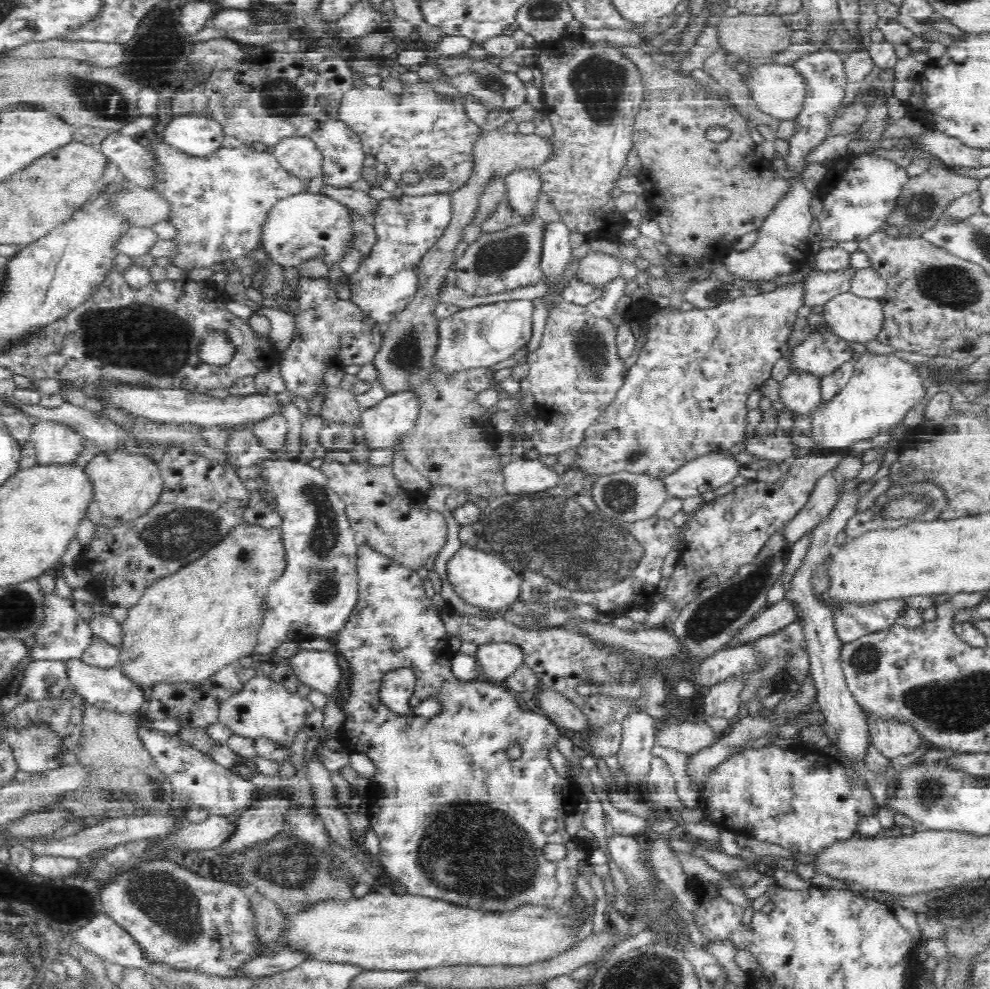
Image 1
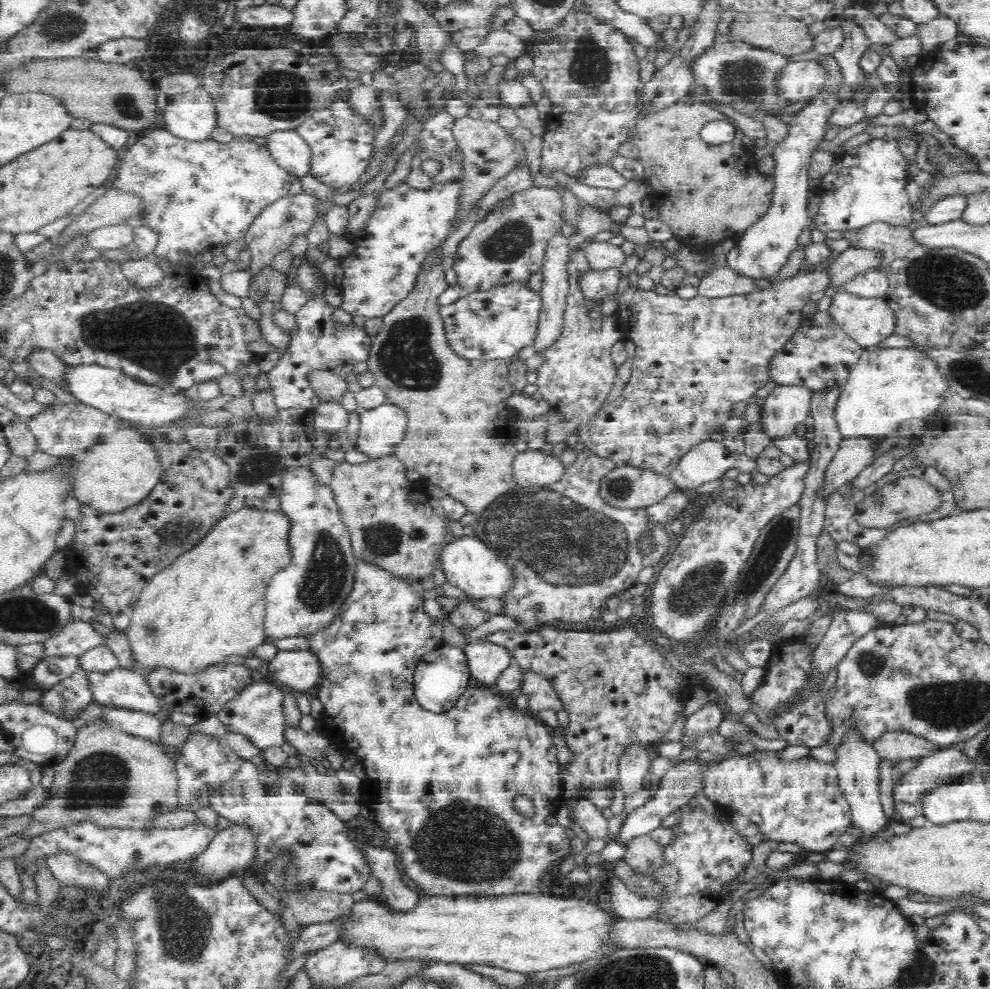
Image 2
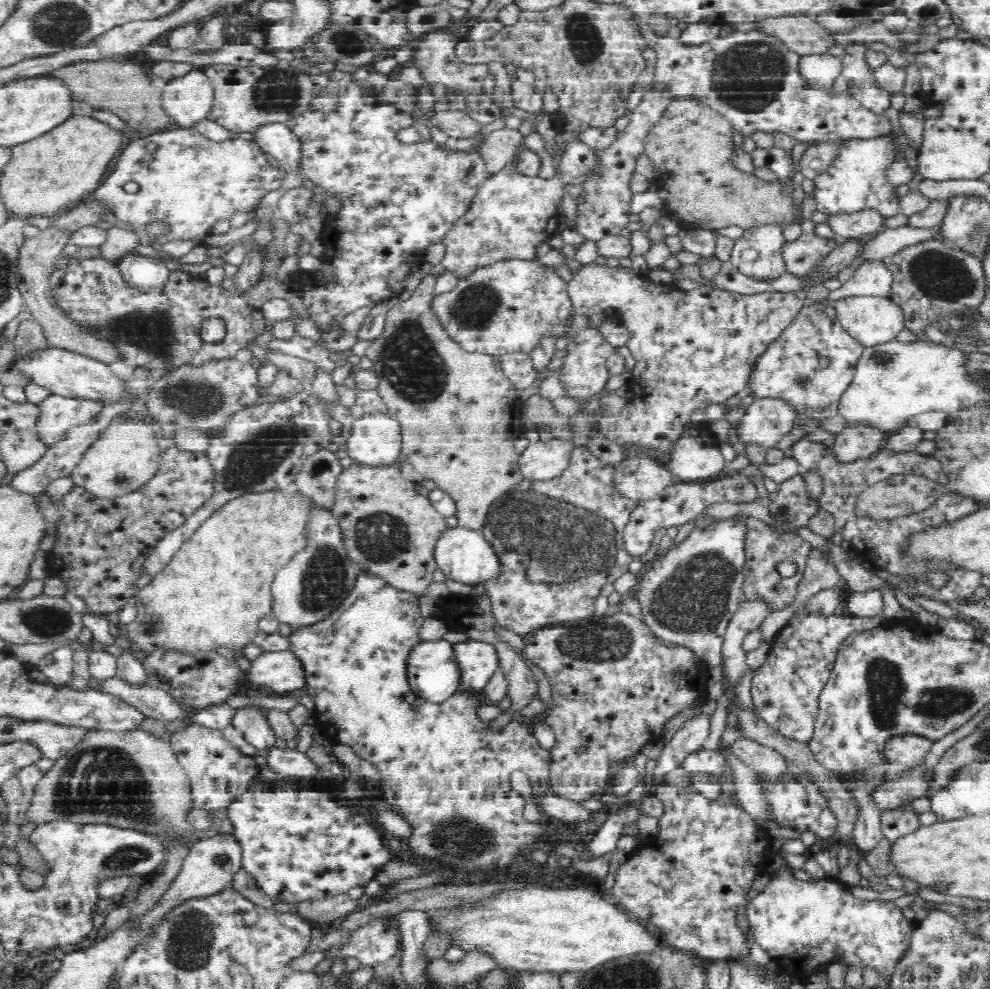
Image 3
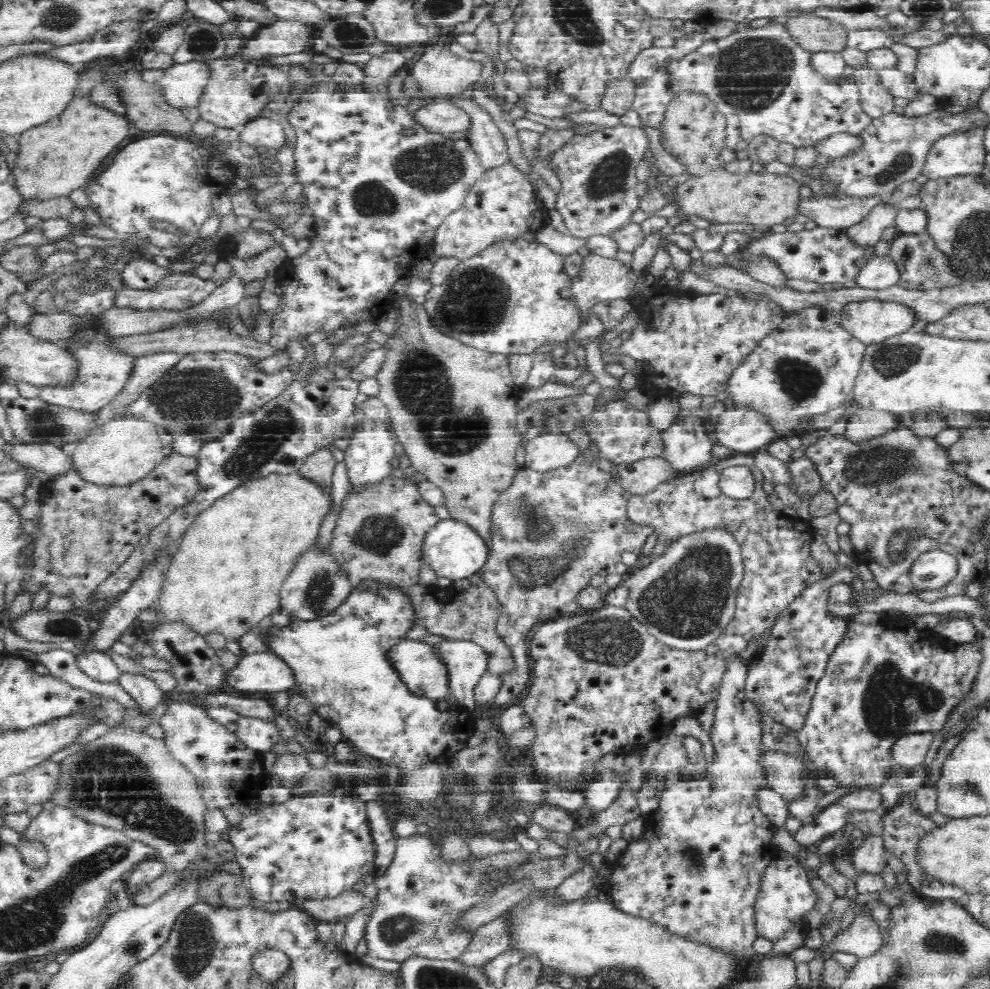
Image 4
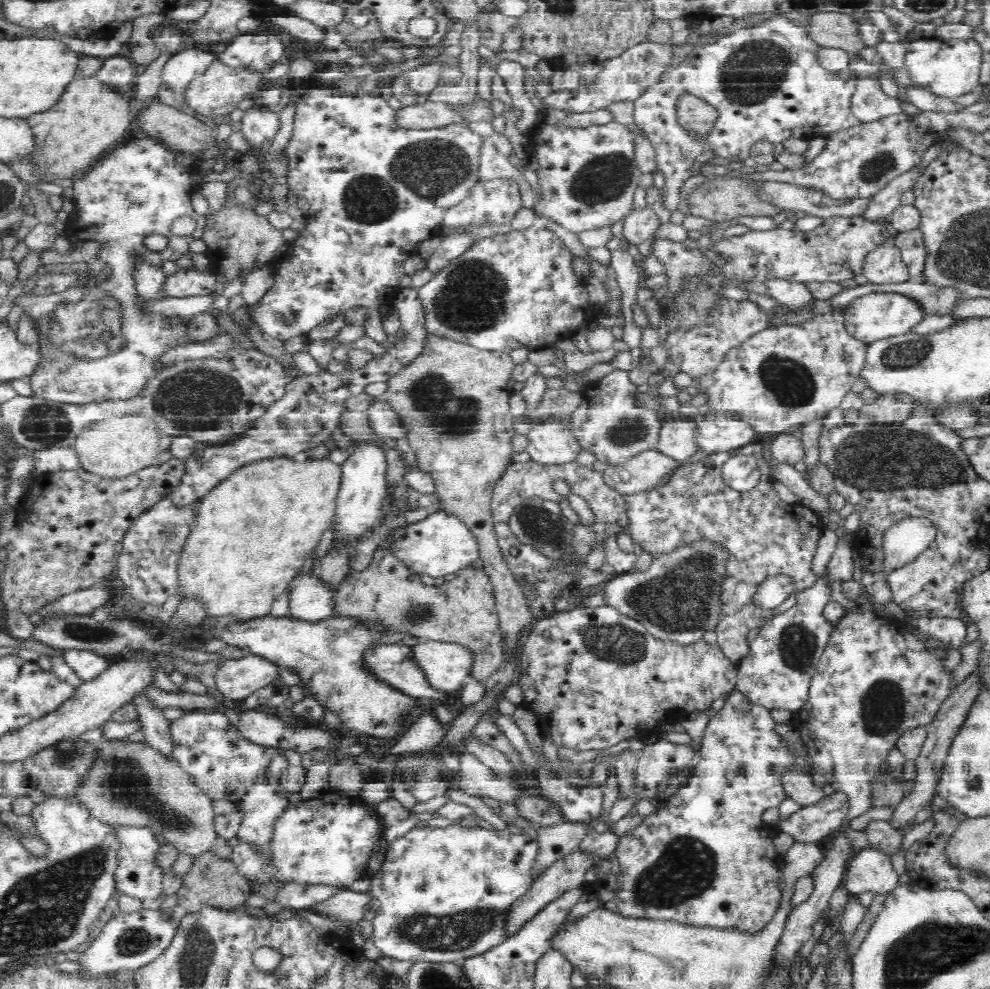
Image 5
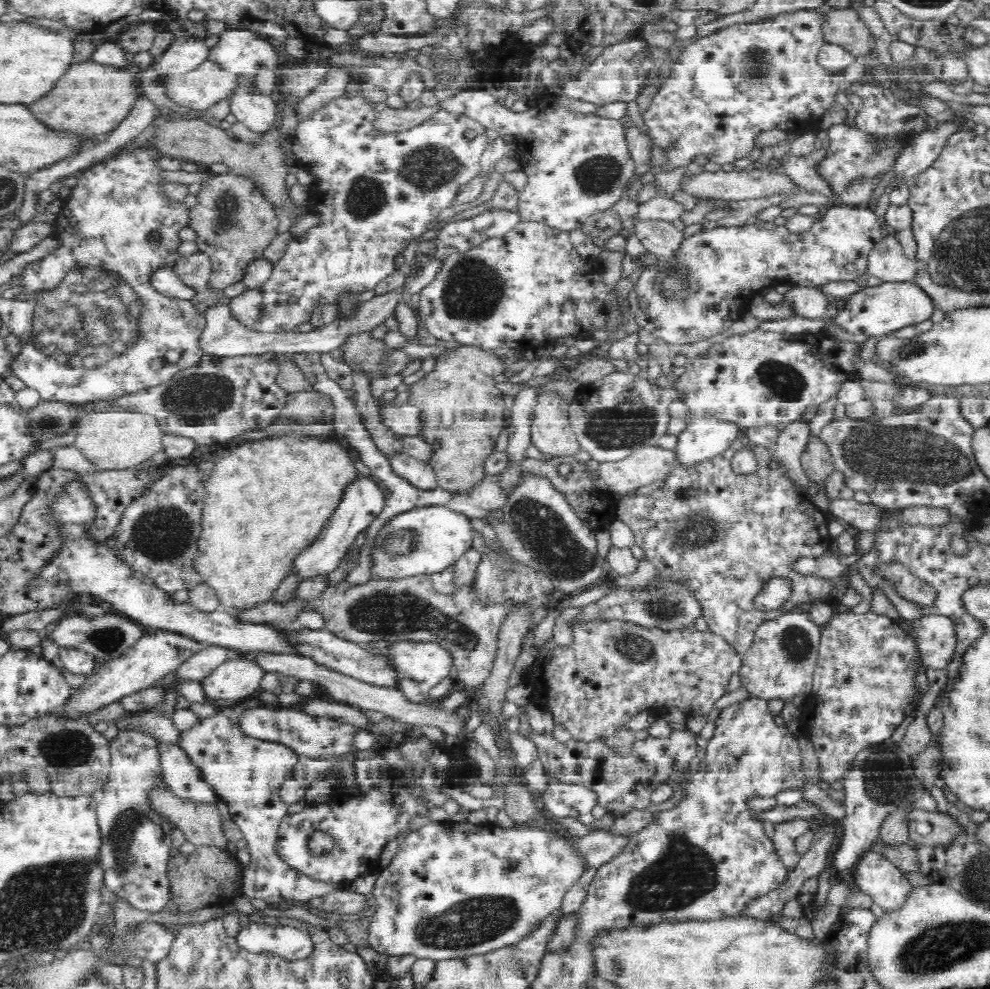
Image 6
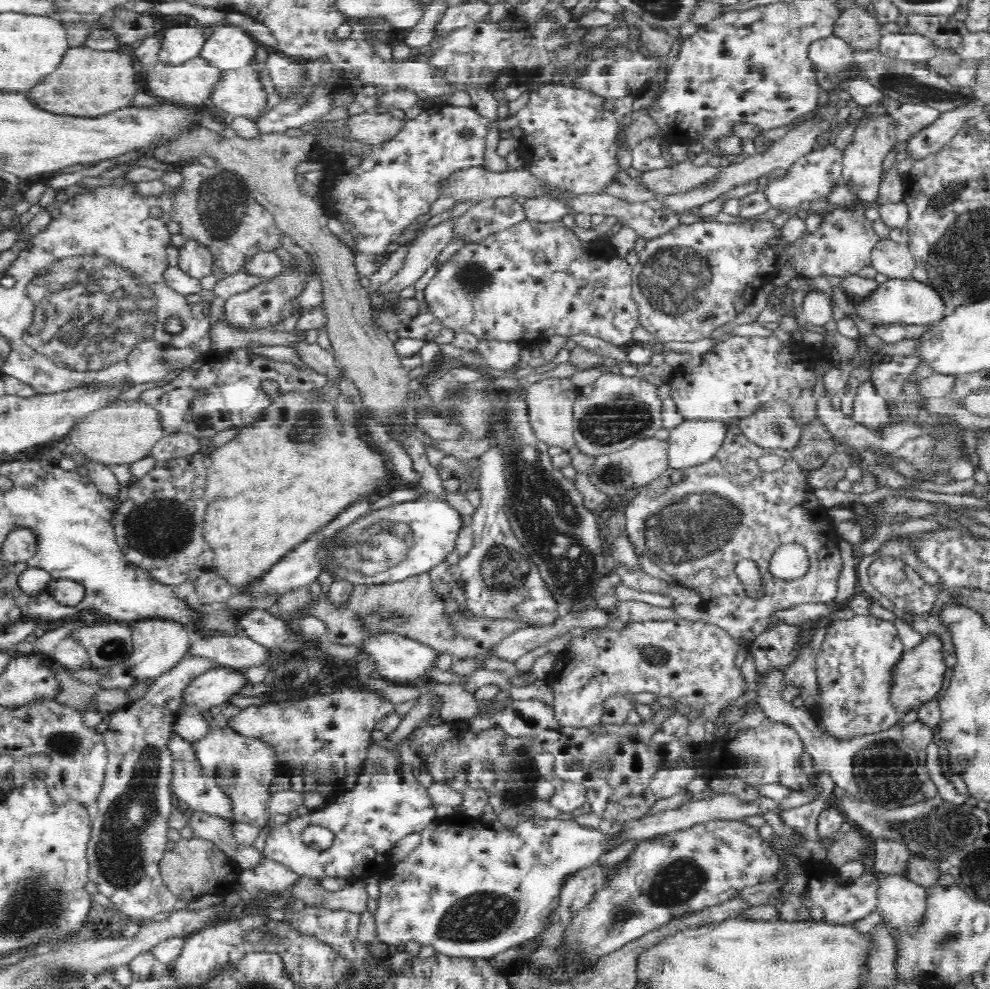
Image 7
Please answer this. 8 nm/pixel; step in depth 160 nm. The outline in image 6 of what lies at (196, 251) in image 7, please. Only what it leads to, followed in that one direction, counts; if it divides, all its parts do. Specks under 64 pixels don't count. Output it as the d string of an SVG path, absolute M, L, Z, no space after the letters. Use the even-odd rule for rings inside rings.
M198 252L178 259L173 265L173 271L178 282L193 291L200 292L208 289L212 276L212 263L208 256Z

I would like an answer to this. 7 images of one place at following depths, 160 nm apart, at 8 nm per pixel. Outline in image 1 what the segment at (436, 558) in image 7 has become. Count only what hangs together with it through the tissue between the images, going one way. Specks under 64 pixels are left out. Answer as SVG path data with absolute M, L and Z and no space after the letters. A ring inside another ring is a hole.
M461 547L447 562L447 578L454 592L470 606L480 608L486 614L511 613L512 604L520 601L522 581L510 565L494 553L481 551L476 548Z

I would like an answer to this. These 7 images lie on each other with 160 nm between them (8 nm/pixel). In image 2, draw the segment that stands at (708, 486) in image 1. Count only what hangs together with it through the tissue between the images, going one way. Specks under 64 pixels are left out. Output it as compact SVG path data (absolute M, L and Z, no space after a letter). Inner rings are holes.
M704 442L688 452L668 475L675 490L692 492L702 484L716 482L726 477L726 472L738 470L744 474L756 471L756 464L745 454L729 452L720 442Z

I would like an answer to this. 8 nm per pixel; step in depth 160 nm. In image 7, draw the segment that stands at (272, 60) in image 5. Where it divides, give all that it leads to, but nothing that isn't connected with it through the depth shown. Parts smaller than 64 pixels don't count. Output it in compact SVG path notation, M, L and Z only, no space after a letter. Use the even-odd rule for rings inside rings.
M220 24L213 30L213 34L208 38L201 57L214 63L220 70L238 71L241 68L250 66L256 60L256 48L258 42L254 40L246 31L236 25Z

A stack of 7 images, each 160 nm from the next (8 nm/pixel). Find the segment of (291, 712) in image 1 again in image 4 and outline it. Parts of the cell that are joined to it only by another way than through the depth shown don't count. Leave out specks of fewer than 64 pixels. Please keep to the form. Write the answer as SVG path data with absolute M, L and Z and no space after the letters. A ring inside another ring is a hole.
M235 717L237 737L246 747L263 754L274 742L280 742L279 729L256 717Z

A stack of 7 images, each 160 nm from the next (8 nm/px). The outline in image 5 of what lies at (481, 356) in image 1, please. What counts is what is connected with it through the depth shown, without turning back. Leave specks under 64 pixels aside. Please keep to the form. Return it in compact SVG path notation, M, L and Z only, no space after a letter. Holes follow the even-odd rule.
M532 226L476 240L462 256L449 262L443 271L418 288L418 296L426 311L426 332L480 350L507 353L520 348L534 352L550 347L558 340L570 338L580 324L596 316L589 306L586 283L579 280L572 269L572 258L573 254L562 240L546 228Z

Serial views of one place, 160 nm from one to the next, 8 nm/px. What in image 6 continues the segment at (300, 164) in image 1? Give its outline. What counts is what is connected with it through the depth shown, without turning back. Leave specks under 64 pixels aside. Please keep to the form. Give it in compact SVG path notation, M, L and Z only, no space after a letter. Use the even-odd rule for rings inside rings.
M238 88L231 98L231 113L252 132L267 133L276 129L278 108L268 95L262 95L256 89Z

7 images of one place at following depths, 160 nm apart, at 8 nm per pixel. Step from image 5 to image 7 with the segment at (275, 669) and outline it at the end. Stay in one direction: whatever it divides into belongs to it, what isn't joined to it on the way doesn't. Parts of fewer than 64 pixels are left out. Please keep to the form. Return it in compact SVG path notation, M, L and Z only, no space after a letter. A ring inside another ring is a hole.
M222 666L195 678L183 696L183 711L199 713L214 705L226 705L246 684L246 672Z

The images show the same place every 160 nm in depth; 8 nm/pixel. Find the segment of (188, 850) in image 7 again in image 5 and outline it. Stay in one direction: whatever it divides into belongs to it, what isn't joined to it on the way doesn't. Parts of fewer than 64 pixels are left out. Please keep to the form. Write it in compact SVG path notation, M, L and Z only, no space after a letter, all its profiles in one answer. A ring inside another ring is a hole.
M212 852L196 857L190 872L183 880L183 887L177 892L177 909L181 913L198 912L207 907L240 909L252 896L252 890L238 874L238 868L228 860L219 860Z

